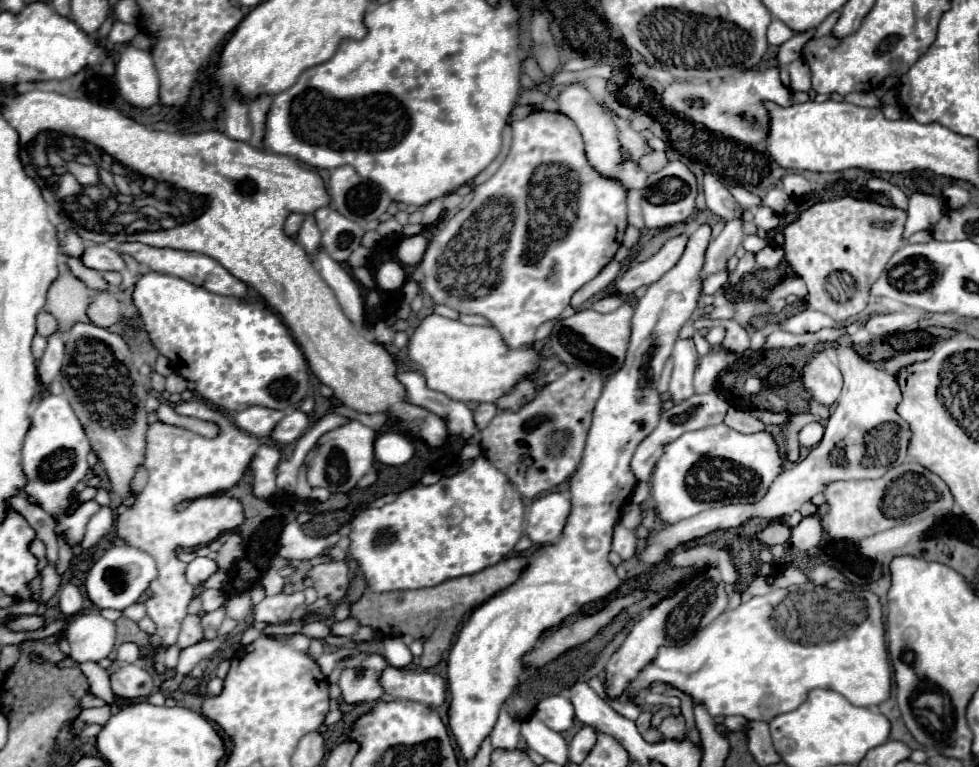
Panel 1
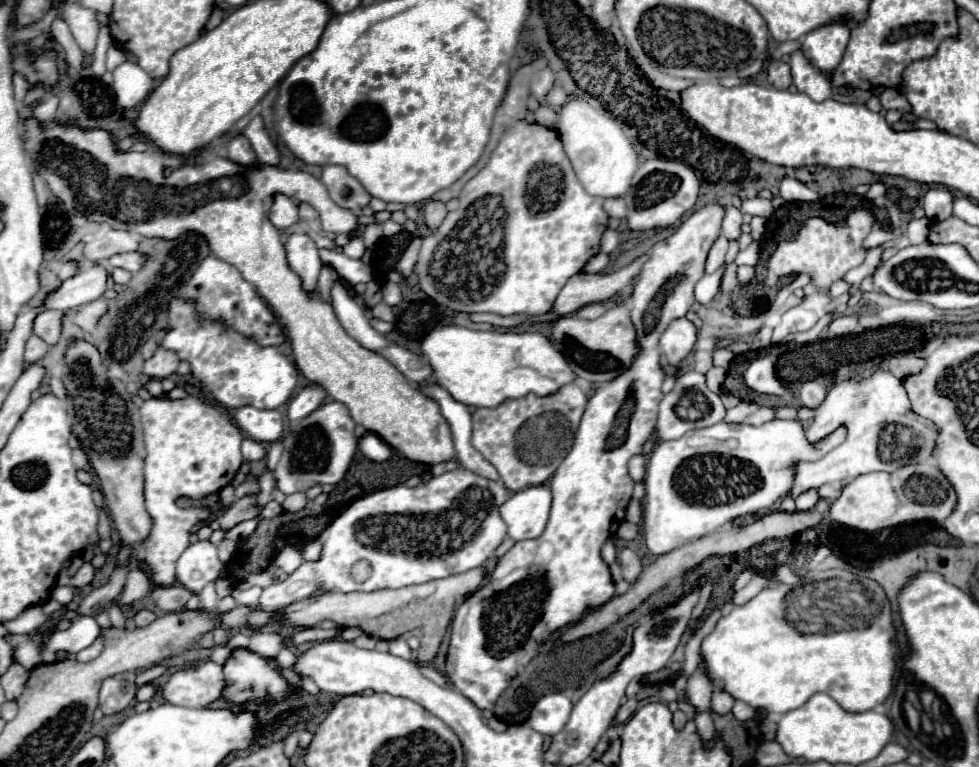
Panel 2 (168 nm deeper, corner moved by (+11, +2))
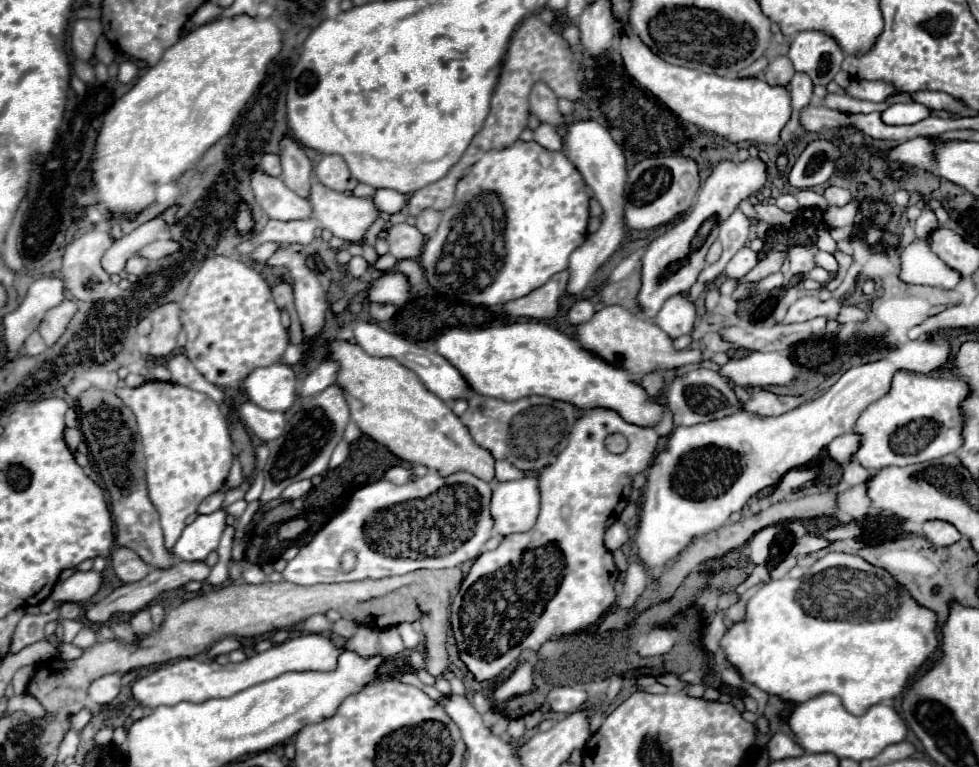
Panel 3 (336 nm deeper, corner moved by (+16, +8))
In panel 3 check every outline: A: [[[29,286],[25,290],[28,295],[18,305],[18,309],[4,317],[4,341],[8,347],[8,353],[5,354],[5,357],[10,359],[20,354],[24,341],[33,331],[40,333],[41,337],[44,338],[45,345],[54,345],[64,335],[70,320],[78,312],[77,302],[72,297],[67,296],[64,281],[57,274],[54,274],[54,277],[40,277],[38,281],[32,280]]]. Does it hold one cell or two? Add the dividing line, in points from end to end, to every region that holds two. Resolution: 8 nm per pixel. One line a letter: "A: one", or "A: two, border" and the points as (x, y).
A: two, border (67, 296), (43, 315), (36, 328), (37, 330)

